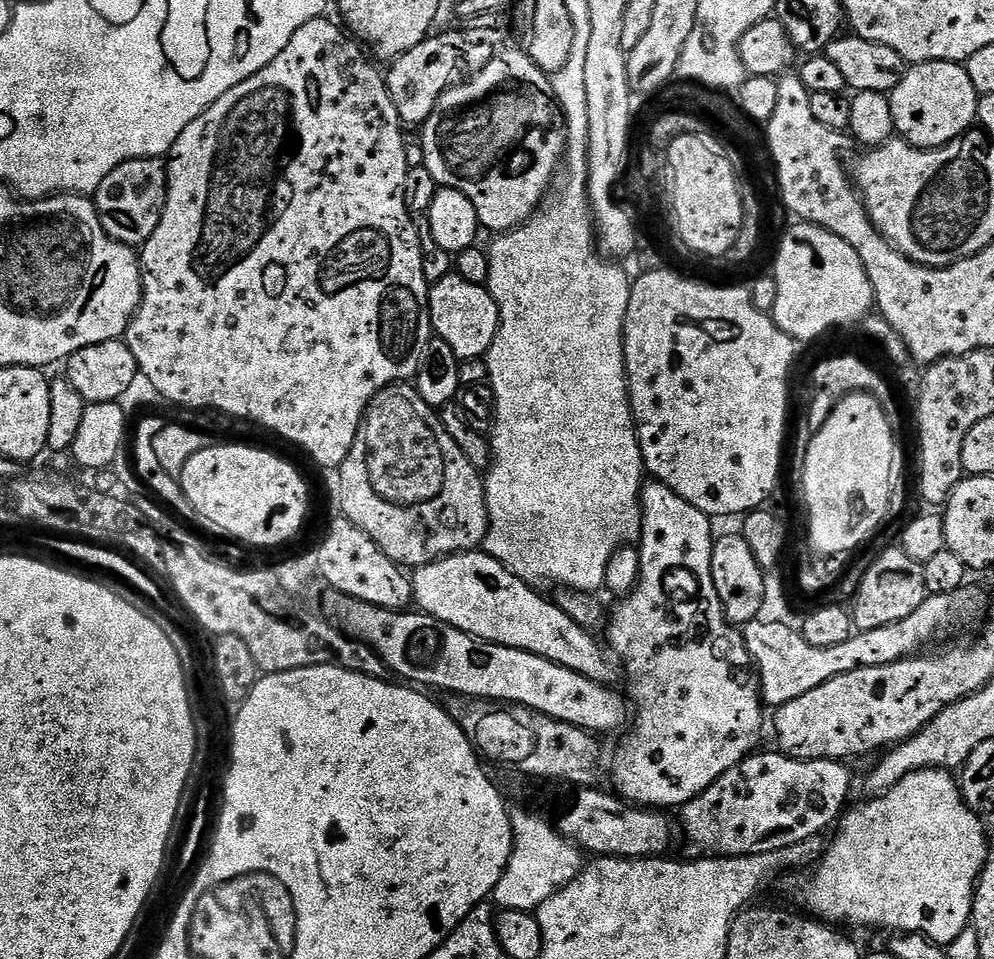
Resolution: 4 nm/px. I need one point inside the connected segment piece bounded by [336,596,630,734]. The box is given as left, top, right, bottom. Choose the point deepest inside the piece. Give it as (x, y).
(418, 647)

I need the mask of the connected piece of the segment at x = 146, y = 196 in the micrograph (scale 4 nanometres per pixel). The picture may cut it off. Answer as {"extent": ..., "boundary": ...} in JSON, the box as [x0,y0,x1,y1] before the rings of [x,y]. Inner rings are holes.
{"extent":[94,158,168,246],"boundary":[[[138,158],[122,162],[106,178],[94,193],[96,210],[111,240],[129,246],[142,246],[158,230],[162,210],[168,197],[168,165],[160,158]]]}

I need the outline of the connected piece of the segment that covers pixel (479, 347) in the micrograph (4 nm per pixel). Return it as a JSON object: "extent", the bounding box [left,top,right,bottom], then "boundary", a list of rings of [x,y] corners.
{"extent":[428,274,500,361],"boundary":[[[449,274],[428,289],[428,313],[432,319],[433,333],[460,361],[487,357],[490,346],[498,334],[500,315],[492,295],[483,284],[466,282],[466,278]]]}

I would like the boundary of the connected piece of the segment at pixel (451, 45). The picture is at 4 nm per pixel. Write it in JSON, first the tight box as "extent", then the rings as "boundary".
{"extent":[386,32,468,126],"boundary":[[[448,32],[445,36],[429,35],[414,50],[402,54],[391,61],[389,72],[386,72],[388,93],[394,102],[394,110],[398,110],[401,125],[416,124],[422,126],[430,118],[430,114],[438,106],[440,96],[448,91],[453,83],[452,75],[456,67],[464,60],[464,47],[468,40],[460,32]]]}

